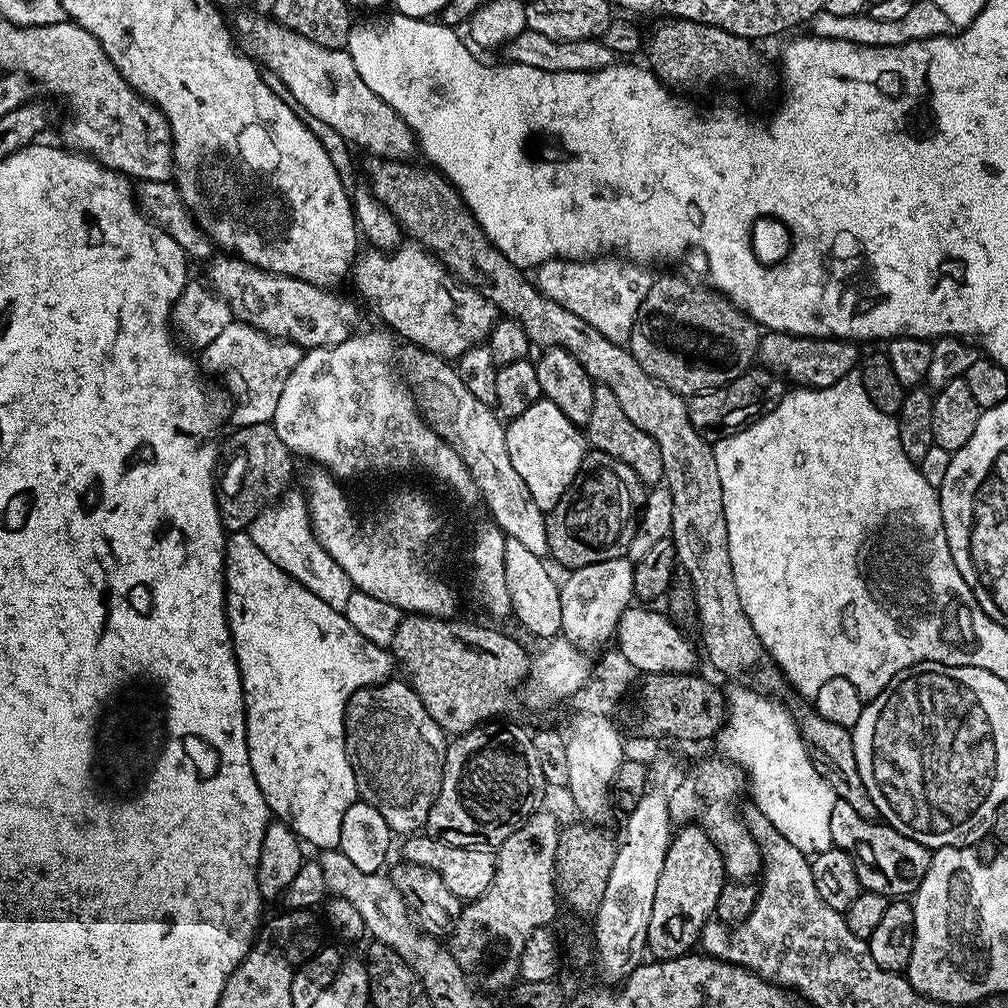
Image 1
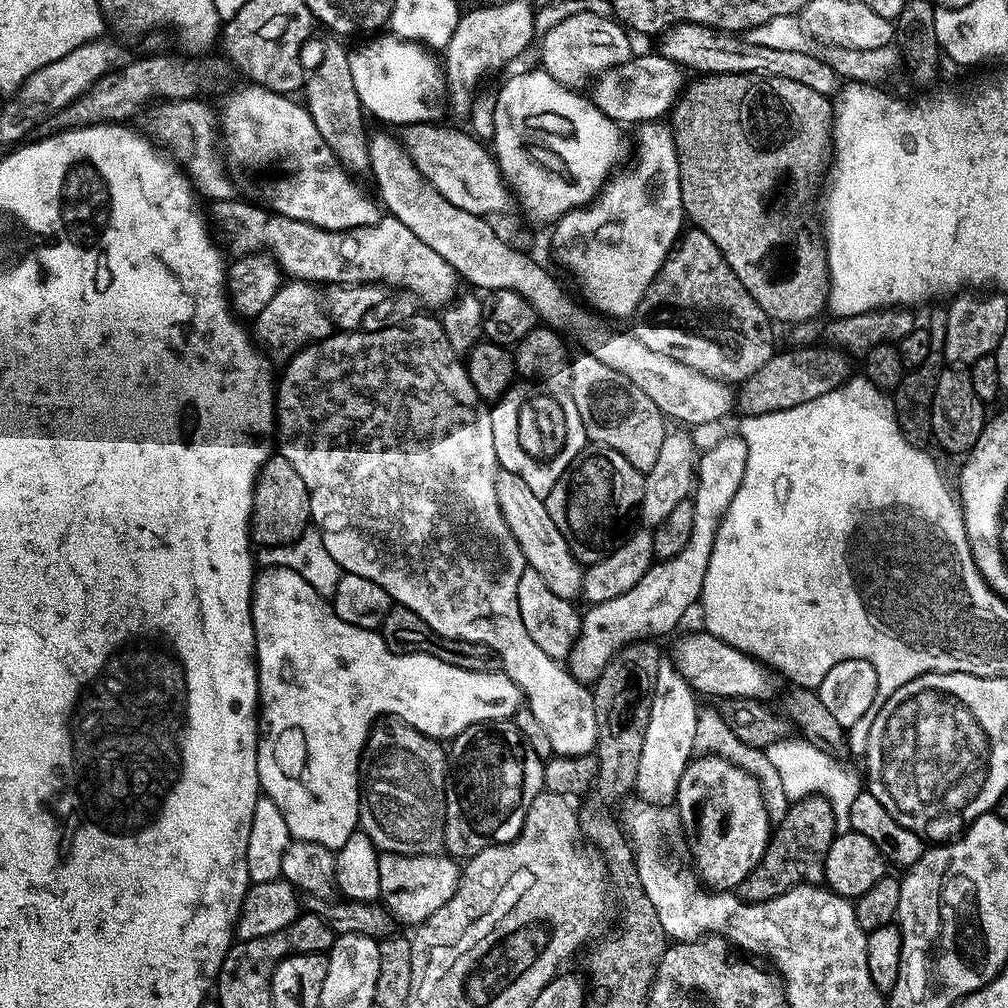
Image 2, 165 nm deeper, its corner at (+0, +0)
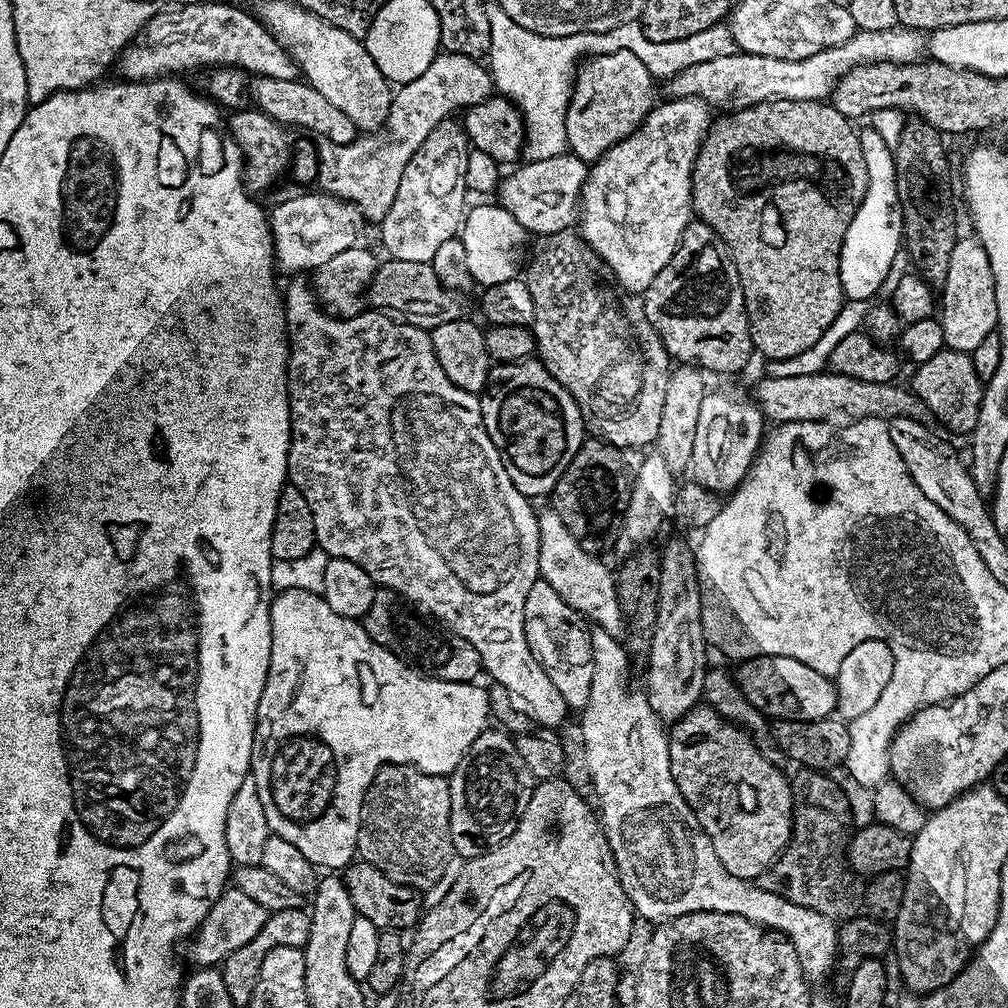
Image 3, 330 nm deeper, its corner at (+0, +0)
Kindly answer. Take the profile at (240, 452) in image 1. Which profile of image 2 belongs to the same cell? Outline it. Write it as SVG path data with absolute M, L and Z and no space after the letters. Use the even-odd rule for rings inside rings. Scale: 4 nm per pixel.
M282 455L269 456L256 476L254 486L250 533L253 545L260 548L281 548L292 544L303 532L309 531L311 518L310 494L298 470L294 470L294 466L290 466L290 462Z

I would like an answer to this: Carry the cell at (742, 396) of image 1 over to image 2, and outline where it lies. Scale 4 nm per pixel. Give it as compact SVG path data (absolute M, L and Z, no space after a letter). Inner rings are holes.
M835 346L823 347L777 351L770 358L770 362L762 366L762 370L750 374L750 378L739 385L739 411L741 408L744 416L757 416L778 410L790 410L790 406L802 406L802 402L822 398L822 394L830 394L830 390L845 384L850 375L849 357Z

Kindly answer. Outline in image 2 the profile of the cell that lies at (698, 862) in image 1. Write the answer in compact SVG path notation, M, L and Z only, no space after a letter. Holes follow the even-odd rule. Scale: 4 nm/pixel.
M700 754L689 760L678 782L674 807L684 825L697 877L718 892L739 889L750 870L758 866L774 831L773 821L768 819L762 802L760 783L726 758Z

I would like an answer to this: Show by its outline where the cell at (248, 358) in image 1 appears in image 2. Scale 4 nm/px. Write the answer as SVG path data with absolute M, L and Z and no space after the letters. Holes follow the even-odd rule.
M289 279L281 283L280 289L266 302L262 314L254 318L254 340L273 361L287 362L309 344L333 335L334 325L324 310L321 293L317 285L306 280Z

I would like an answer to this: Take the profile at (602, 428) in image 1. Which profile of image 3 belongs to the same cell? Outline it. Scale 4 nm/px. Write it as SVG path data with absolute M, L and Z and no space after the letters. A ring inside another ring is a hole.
M576 230L536 236L526 260L526 279L530 294L534 294L534 322L530 327L536 336L538 359L574 398L585 429L619 448L644 450L647 444L655 445L658 426L662 426L670 357L658 330L646 318L643 299L619 284L610 266Z

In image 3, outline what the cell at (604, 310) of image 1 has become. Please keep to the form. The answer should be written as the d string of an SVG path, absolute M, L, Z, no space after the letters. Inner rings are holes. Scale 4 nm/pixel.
M668 98L657 103L652 112L622 142L618 142L588 169L584 192L580 195L578 231L585 242L610 266L616 280L628 292L642 294L670 262L686 226L693 219L692 171L696 155L713 123L710 105L694 98Z

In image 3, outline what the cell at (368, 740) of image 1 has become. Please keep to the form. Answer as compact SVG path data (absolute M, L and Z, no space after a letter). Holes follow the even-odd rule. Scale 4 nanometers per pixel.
M386 764L378 769L376 777L364 795L356 850L363 863L382 870L382 874L386 874L386 878L394 882L417 890L426 890L434 886L434 882L442 878L442 874L454 860L450 834L450 790L447 779L426 774L413 764Z

